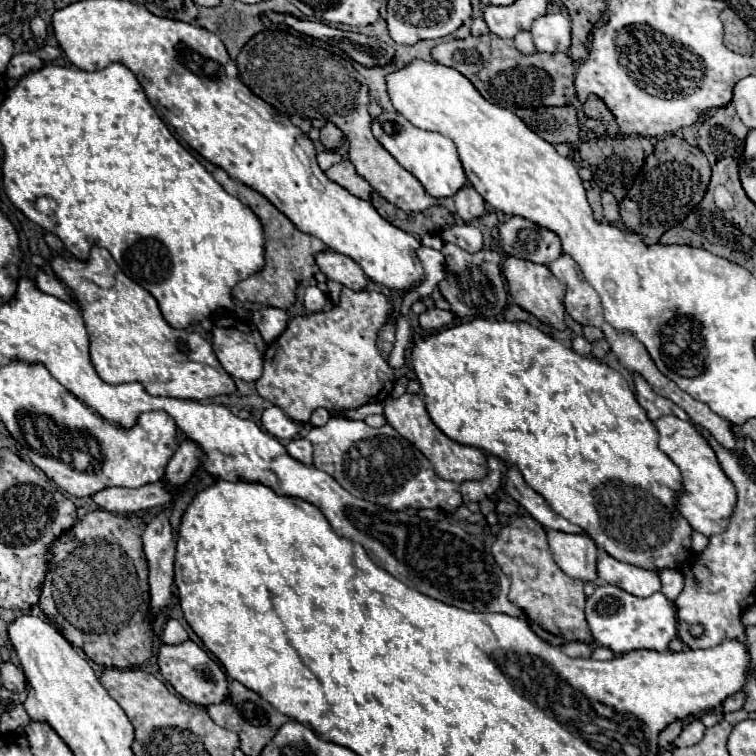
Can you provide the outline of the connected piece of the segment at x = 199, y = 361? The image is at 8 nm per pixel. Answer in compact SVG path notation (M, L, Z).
M92 247L88 261L66 261L56 257L52 261L52 269L56 275L72 289L74 299L82 311L86 329L90 333L90 357L96 373L106 383L132 383L138 381L146 387L150 395L160 397L176 397L176 399L210 399L218 395L236 393L234 379L222 369L220 361L214 355L210 341L206 341L200 333L188 329L174 329L162 317L156 299L136 281L126 277L122 269L116 265L112 255L102 247Z

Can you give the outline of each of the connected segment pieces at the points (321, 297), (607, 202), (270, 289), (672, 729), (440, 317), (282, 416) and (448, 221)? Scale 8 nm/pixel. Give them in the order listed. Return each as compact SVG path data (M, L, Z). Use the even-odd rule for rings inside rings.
M310 285L310 287L306 287L306 293L304 293L304 307L308 309L308 311L322 311L324 309L324 305L328 303L328 297L316 287L316 285Z
M602 193L602 207L604 207L604 219L608 223L618 223L620 221L620 213L618 213L618 201L612 193Z
M216 169L212 173L212 177L234 197L238 197L244 205L248 205L258 219L262 221L262 225L266 227L266 265L262 271L254 273L252 277L240 281L234 289L232 289L232 297L236 297L242 303L262 303L268 307L278 307L278 309L288 309L294 305L294 291L296 285L304 279L310 279L316 273L316 263L314 263L314 255L318 251L314 251L314 237L300 233L264 195L260 195L258 191L230 179L222 169Z
M682 721L670 723L670 725L658 735L658 745L664 747L664 749L670 749L670 745L672 745L674 739L680 735L680 731L682 731Z
M428 307L420 317L420 327L426 329L426 331L432 331L432 329L440 329L440 327L446 327L454 321L454 313L452 311L444 311L444 309L438 309L438 307Z
M280 407L266 409L262 415L262 425L276 439L292 439L298 433L298 425Z
M372 191L370 203L374 205L374 209L392 225L400 227L406 233L414 233L414 237L422 237L424 233L436 233L442 231L444 225L452 225L454 223L454 215L444 209L442 205L430 207L424 213L406 213L402 209L398 209L396 205L388 203L386 199L382 199L376 191Z

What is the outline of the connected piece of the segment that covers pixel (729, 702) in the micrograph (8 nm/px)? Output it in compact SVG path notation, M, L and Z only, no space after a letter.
M743 690L737 692L731 697L728 697L723 703L723 709L725 713L739 710L743 707L745 702L745 692Z

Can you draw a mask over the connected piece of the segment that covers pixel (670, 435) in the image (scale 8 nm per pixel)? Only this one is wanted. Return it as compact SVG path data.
M674 415L660 417L654 421L660 433L660 449L680 467L682 471L682 493L678 495L678 511L690 523L694 531L710 537L722 533L728 525L728 517L736 503L736 489L732 481L724 475L718 459L708 445L708 441L694 429L692 423L680 421Z

